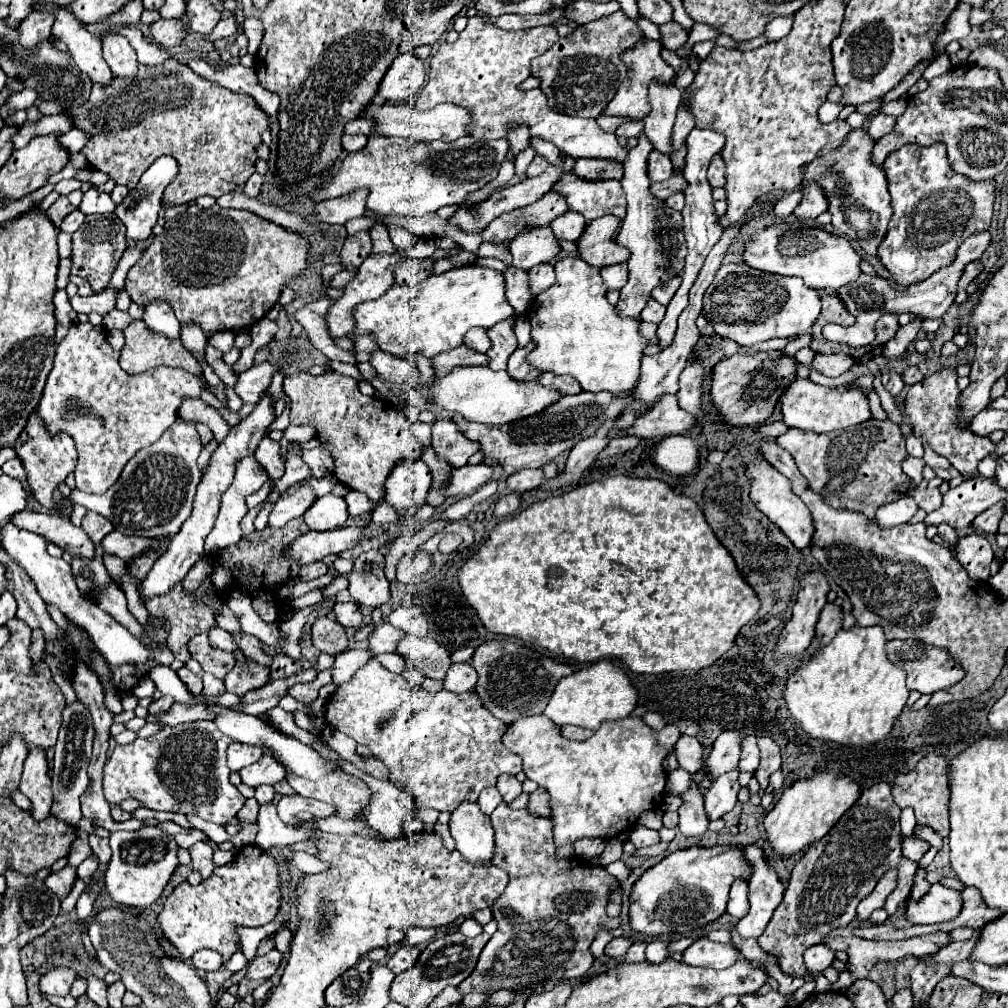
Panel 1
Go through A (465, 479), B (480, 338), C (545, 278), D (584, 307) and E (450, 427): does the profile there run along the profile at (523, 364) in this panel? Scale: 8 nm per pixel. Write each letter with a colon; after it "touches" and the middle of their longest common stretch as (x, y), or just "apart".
A: apart
B: apart
C: apart
D: touches (530, 360)
E: apart

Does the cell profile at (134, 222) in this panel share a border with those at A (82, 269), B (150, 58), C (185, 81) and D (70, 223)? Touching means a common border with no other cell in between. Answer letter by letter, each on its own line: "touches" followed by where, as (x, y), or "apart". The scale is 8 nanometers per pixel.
A: touches (122, 223)
B: apart
C: touches (153, 162)
D: apart

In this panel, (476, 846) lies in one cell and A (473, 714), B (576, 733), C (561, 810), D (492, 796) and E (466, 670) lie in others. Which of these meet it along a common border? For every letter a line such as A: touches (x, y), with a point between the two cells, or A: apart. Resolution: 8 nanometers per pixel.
A: touches (461, 802)
B: apart
C: apart
D: touches (480, 809)
E: apart

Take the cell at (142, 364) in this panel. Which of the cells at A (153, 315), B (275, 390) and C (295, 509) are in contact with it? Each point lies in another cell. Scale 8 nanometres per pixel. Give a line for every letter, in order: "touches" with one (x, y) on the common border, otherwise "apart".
A: touches (158, 332)
B: apart
C: apart

